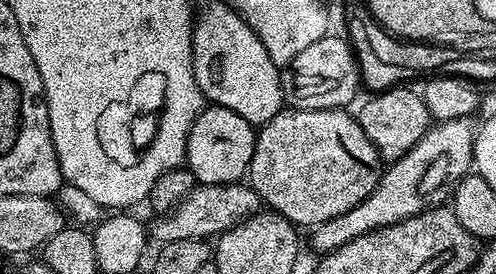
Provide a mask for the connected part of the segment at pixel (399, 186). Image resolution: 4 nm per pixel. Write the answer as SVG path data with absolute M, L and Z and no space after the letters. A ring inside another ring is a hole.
M465 117L444 120L432 125L403 158L386 167L376 190L359 206L353 207L347 214L341 214L316 225L310 231L312 232L310 246L322 256L371 230L398 224L407 217L425 212L428 208L444 205L452 197L458 182L473 168L475 135L473 122L472 119Z

